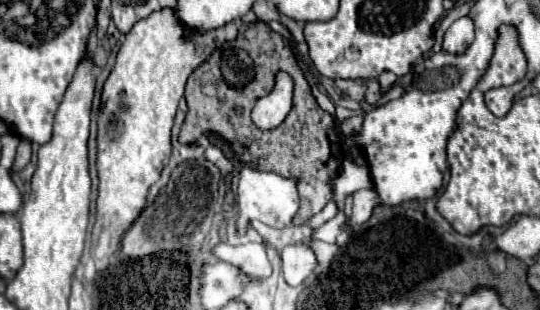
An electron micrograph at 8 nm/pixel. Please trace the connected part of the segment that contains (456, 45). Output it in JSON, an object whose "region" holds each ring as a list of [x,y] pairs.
{"region":[[[467,16],[459,18],[445,32],[443,50],[449,52],[449,54],[463,54],[469,48],[469,44],[471,44],[473,38],[475,38],[475,34],[473,34],[473,22]]]}

